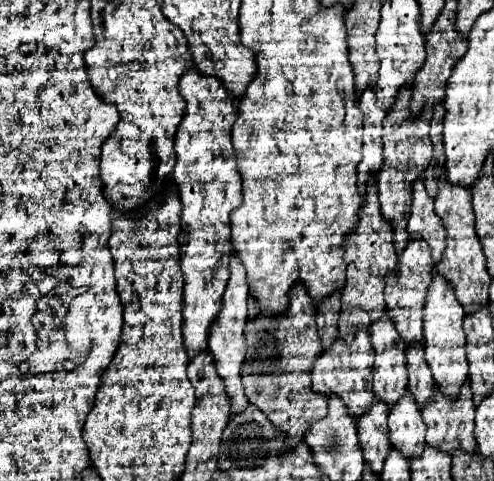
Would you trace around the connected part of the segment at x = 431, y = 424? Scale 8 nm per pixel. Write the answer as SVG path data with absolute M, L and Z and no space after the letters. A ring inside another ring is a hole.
M468 382L460 390L458 402L450 402L442 398L442 394L436 390L436 394L428 400L428 408L422 410L422 420L428 428L426 432L426 444L432 448L438 448L440 452L454 454L456 450L464 450L468 454L476 452L476 438L474 438L474 404L472 404L472 392Z

